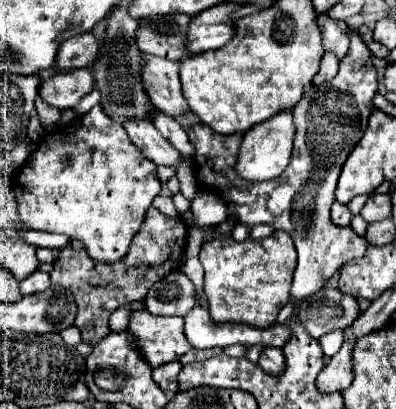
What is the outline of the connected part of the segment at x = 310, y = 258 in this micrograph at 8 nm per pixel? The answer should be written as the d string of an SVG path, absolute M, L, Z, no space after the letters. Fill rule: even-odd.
M349 27L349 51L347 55L341 59L339 63L339 71L337 75L329 81L329 85L323 85L323 91L315 87L309 89L309 93L305 91L303 101L297 103L297 107L293 109L293 123L295 123L295 141L293 141L293 155L291 155L291 163L287 165L287 169L281 173L279 179L275 181L250 182L241 179L241 176L235 173L234 166L238 154L238 143L233 143L233 135L219 135L215 131L211 131L207 125L195 125L191 127L189 139L195 145L195 163L193 173L197 175L197 179L201 181L201 187L211 189L229 201L229 205L233 203L233 215L247 225L259 225L259 223L269 223L275 229L287 231L297 247L299 253L299 263L297 263L297 271L293 277L293 287L291 287L291 299L295 303L295 307L299 307L299 301L307 299L307 295L313 295L315 291L319 291L319 287L325 287L327 281L333 277L333 273L337 273L343 265L347 265L353 259L361 259L365 255L367 243L363 237L359 237L350 227L343 229L337 227L335 223L331 223L331 205L335 201L335 187L337 187L337 179L341 173L341 167L349 155L349 151L357 145L357 141L361 139L363 131L367 129L367 119L373 111L373 95L377 93L377 71L371 63L371 51L367 49L367 45L363 43L363 39L359 37L359 33L355 29ZM317 183L317 191L315 195L307 195L305 187Z

